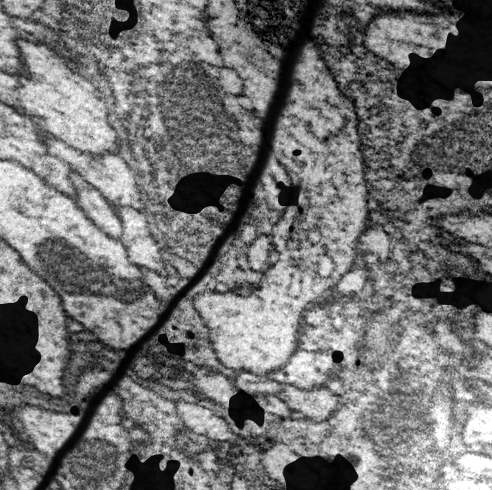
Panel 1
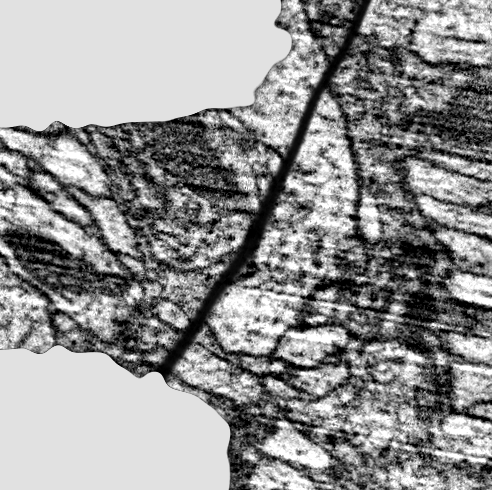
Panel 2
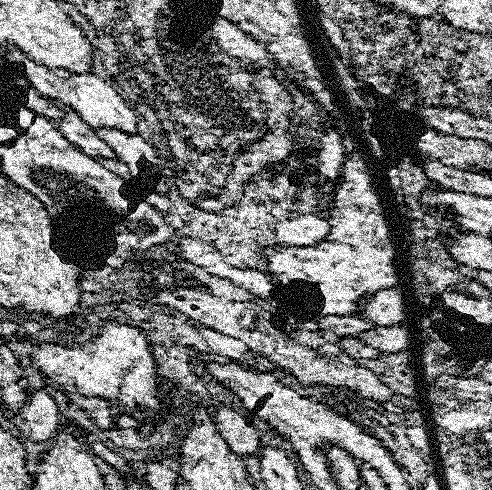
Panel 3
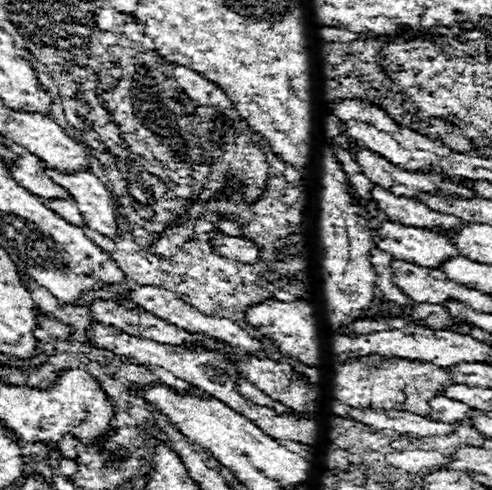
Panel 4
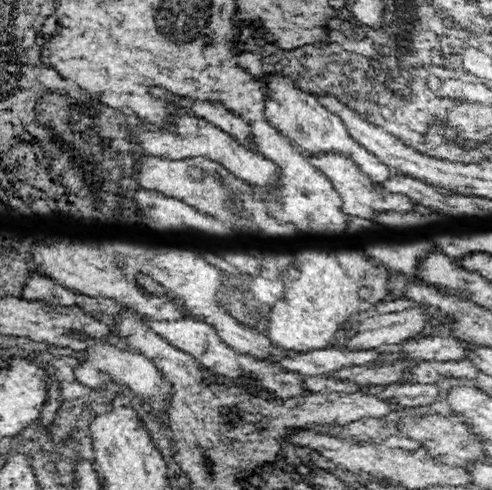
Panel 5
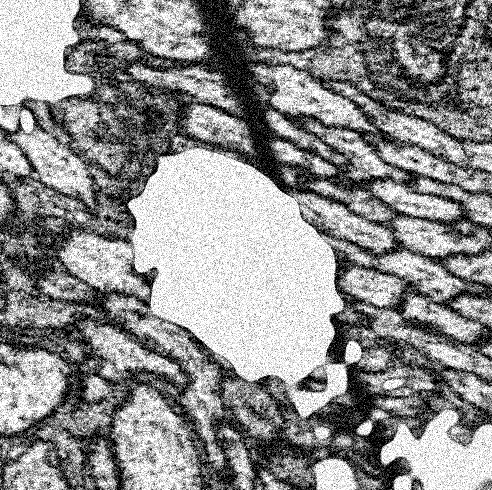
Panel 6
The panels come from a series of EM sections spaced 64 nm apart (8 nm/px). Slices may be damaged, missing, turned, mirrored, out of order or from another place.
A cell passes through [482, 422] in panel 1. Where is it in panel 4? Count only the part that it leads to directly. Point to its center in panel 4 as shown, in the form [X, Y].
[408, 385]

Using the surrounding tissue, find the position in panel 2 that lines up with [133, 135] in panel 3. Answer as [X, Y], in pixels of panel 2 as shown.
[94, 190]

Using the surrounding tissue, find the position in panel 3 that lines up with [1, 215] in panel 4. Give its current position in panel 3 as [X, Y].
[37, 166]

